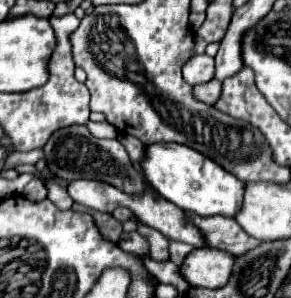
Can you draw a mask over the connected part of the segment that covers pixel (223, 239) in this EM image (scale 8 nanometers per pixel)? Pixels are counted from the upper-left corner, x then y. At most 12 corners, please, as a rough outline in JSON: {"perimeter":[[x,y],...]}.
{"perimeter":[[234,218],[190,220],[212,248],[240,256],[260,246]]}

